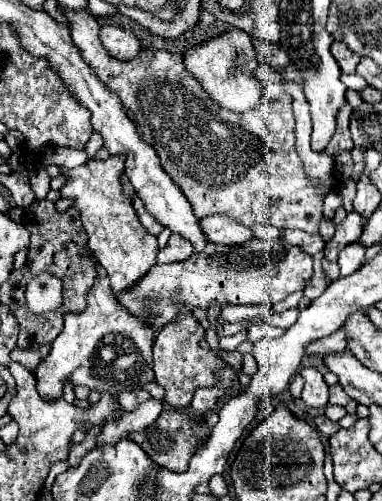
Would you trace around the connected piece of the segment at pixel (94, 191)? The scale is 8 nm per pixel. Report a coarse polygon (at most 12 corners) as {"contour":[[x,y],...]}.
{"contour":[[124,155],[60,173],[114,295],[156,265]]}

